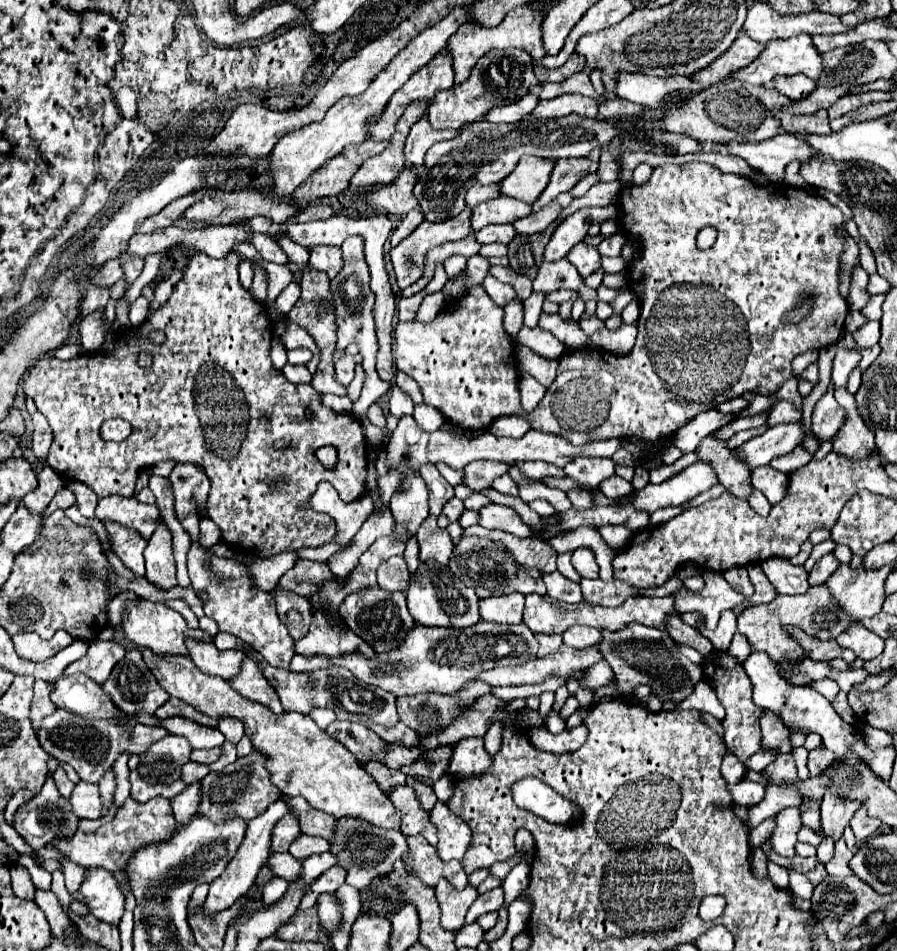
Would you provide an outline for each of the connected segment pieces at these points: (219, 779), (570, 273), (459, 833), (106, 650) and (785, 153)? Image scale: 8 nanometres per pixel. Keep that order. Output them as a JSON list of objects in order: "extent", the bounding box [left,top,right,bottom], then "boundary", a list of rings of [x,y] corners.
[{"extent":[196,751,280,823],"boundary":[[[254,751],[248,757],[234,761],[220,773],[208,773],[202,781],[200,805],[196,817],[204,815],[208,819],[214,819],[214,823],[224,823],[224,819],[234,819],[234,817],[242,817],[244,821],[250,821],[256,815],[264,813],[268,805],[280,797],[280,791],[270,783],[270,773],[266,771],[264,765],[266,765],[266,757]]]},{"extent":[534,259,598,301],"boundary":[[[556,259],[556,261],[544,261],[536,279],[534,279],[534,291],[550,293],[556,289],[572,289],[578,291],[584,301],[588,299],[598,301],[596,290],[584,285],[582,275],[572,267],[568,259]]]},{"extent":[430,803,472,861],"boundary":[[[436,803],[434,809],[430,811],[430,823],[434,823],[436,831],[438,831],[438,857],[442,861],[452,861],[452,859],[462,859],[470,839],[472,839],[472,831],[466,823],[460,821],[460,817],[456,817],[444,803]]]},{"extent":[62,641,124,683],"boundary":[[[94,641],[88,647],[88,655],[78,659],[76,663],[68,665],[62,675],[76,675],[84,673],[96,683],[104,683],[112,671],[112,667],[124,657],[124,647],[116,641]]]},{"extent":[726,133,814,181],"boundary":[[[778,133],[772,139],[760,143],[726,143],[730,155],[746,159],[750,167],[764,171],[770,181],[784,181],[784,167],[792,161],[806,161],[814,155],[808,143],[800,135]]]}]

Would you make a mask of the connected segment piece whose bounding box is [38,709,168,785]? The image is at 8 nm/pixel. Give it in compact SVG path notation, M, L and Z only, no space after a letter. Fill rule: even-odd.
M58 709L56 713L48 715L42 721L42 729L38 735L40 735L38 741L48 755L52 755L58 761L70 763L74 771L80 775L80 779L96 785L102 779L102 775L114 767L114 761L118 759L118 755L142 753L154 741L168 735L168 731L164 727L146 727L140 723L132 727L124 727L114 721L90 721L90 719L82 719L74 713Z

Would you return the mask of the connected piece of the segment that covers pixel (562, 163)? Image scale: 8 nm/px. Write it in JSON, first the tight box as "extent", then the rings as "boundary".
{"extent":[532,149,600,211],"boundary":[[[596,149],[586,159],[558,159],[548,187],[544,189],[544,193],[540,195],[540,199],[532,207],[536,207],[536,211],[540,211],[552,199],[556,199],[556,195],[560,195],[564,191],[570,191],[584,175],[594,173],[598,169],[598,157],[600,157],[600,151]]]}

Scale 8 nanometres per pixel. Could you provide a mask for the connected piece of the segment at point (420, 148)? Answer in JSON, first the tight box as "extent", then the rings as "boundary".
{"extent":[404,121,458,167],"boundary":[[[418,121],[416,125],[412,125],[410,135],[406,139],[406,147],[404,147],[404,155],[406,155],[406,163],[412,167],[420,167],[424,165],[424,155],[426,151],[434,145],[440,143],[444,139],[454,139],[458,135],[458,131],[450,131],[450,129],[434,129],[428,121]]]}

